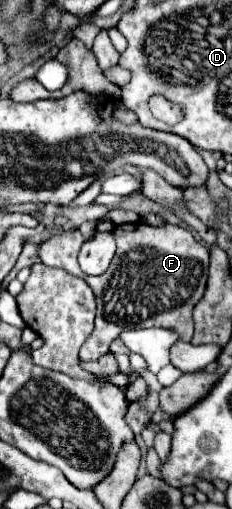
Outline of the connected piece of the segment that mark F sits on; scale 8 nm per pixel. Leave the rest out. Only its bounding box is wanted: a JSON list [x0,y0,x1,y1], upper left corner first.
[38,222,208,360]

